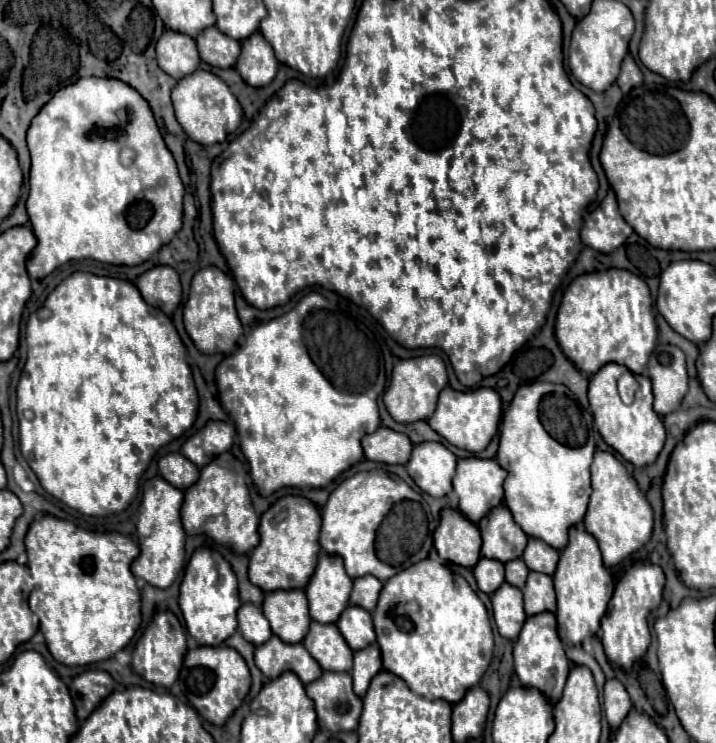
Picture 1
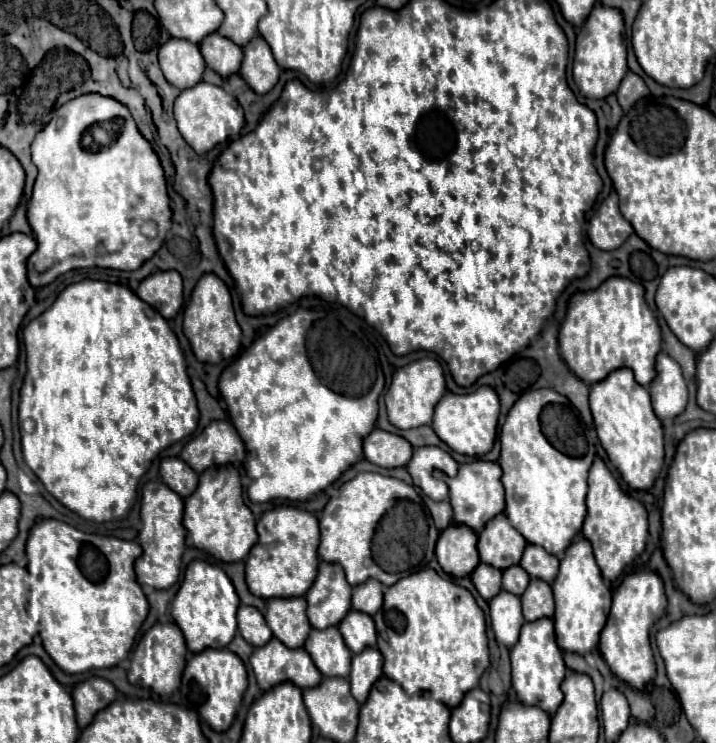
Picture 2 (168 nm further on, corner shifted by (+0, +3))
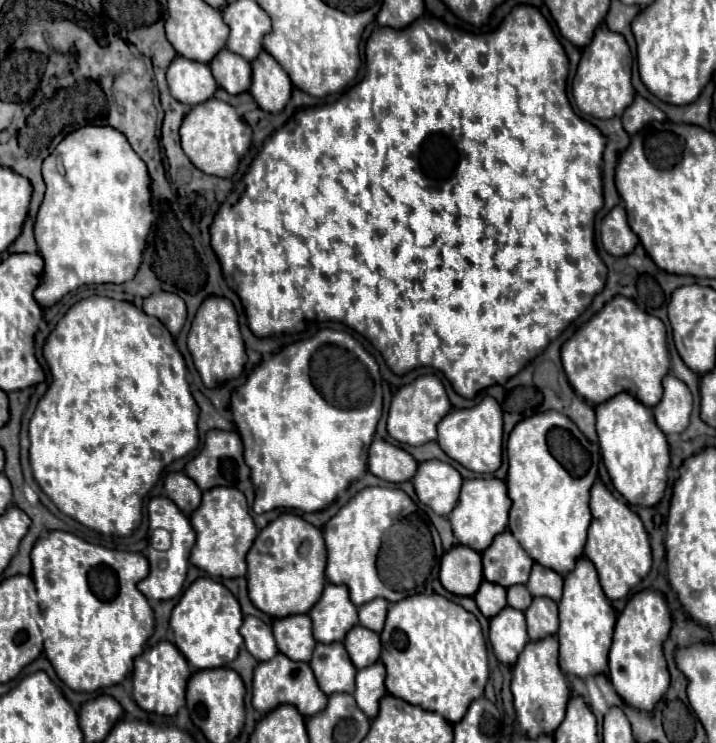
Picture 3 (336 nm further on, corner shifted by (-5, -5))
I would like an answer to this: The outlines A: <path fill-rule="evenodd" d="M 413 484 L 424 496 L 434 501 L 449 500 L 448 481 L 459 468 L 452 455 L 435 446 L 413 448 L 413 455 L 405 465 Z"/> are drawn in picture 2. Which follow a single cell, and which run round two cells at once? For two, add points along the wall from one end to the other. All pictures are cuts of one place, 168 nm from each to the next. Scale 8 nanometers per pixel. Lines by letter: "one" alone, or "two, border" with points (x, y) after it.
A: one

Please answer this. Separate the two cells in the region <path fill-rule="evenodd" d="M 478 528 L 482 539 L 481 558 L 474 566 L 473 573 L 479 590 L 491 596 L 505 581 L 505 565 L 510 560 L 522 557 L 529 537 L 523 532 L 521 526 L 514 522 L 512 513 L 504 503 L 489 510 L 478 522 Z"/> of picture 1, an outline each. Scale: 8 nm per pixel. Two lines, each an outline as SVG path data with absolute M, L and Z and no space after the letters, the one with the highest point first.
M504 503L489 510L478 522L482 539L481 557L507 564L522 557L529 537L514 522L512 513Z
M481 557L474 566L473 573L479 590L491 596L505 581L505 564Z

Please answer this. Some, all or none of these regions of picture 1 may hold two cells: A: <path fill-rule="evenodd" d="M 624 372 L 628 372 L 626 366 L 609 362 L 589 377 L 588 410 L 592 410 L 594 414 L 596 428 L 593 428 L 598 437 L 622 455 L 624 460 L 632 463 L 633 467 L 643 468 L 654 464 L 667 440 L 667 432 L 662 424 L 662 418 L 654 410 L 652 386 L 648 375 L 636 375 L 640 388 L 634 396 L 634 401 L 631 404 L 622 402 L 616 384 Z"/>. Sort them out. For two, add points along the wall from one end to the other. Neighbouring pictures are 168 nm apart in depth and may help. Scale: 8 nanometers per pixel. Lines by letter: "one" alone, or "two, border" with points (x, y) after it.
A: one

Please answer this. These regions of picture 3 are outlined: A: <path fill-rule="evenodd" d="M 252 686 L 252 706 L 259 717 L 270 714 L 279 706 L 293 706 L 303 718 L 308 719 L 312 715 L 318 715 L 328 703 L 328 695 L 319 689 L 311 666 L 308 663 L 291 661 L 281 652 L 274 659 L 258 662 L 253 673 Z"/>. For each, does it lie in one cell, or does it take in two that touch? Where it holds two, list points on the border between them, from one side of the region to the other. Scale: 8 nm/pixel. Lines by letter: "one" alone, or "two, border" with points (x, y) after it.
A: one

